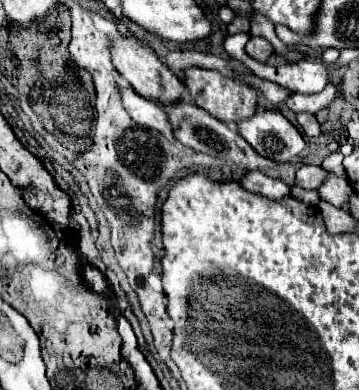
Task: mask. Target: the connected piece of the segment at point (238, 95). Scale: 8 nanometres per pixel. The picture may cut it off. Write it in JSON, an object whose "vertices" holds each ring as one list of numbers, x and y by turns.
{"vertices":[[188,67,184,71,184,85,190,91,192,101,202,107,204,111,208,111,212,117,220,119,220,121,238,121,238,119,246,119,250,115,254,115,256,109,256,89,252,89,250,85,220,75,218,71,212,69,202,69,202,67]]}

